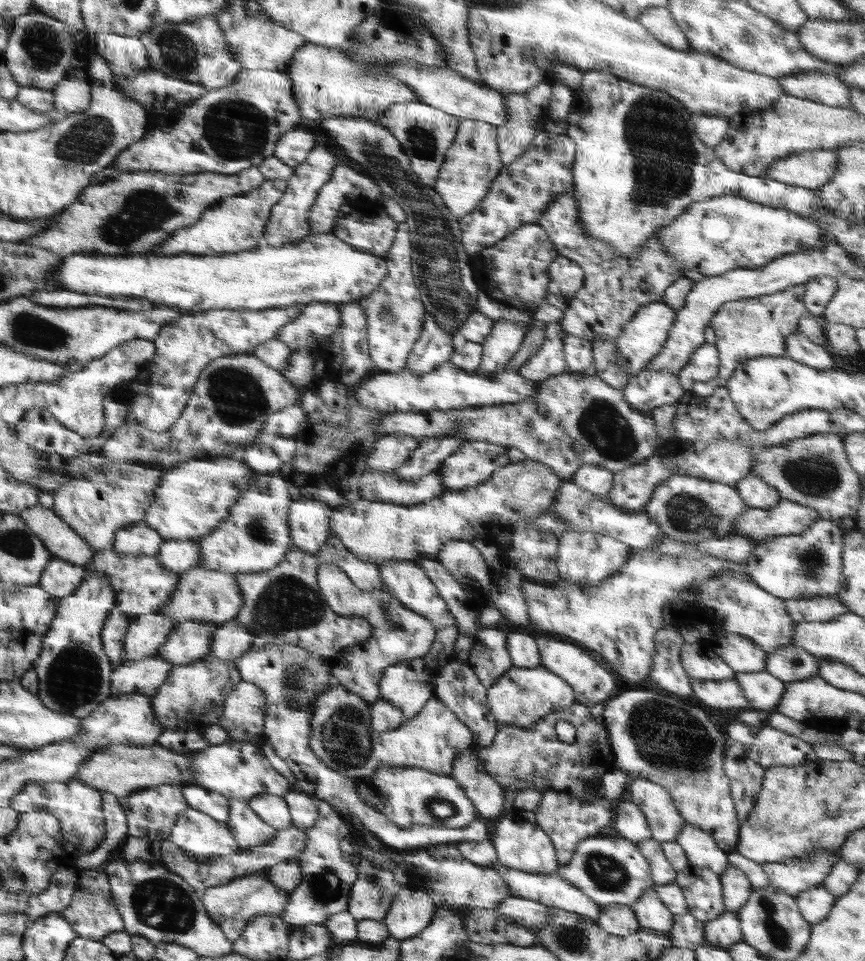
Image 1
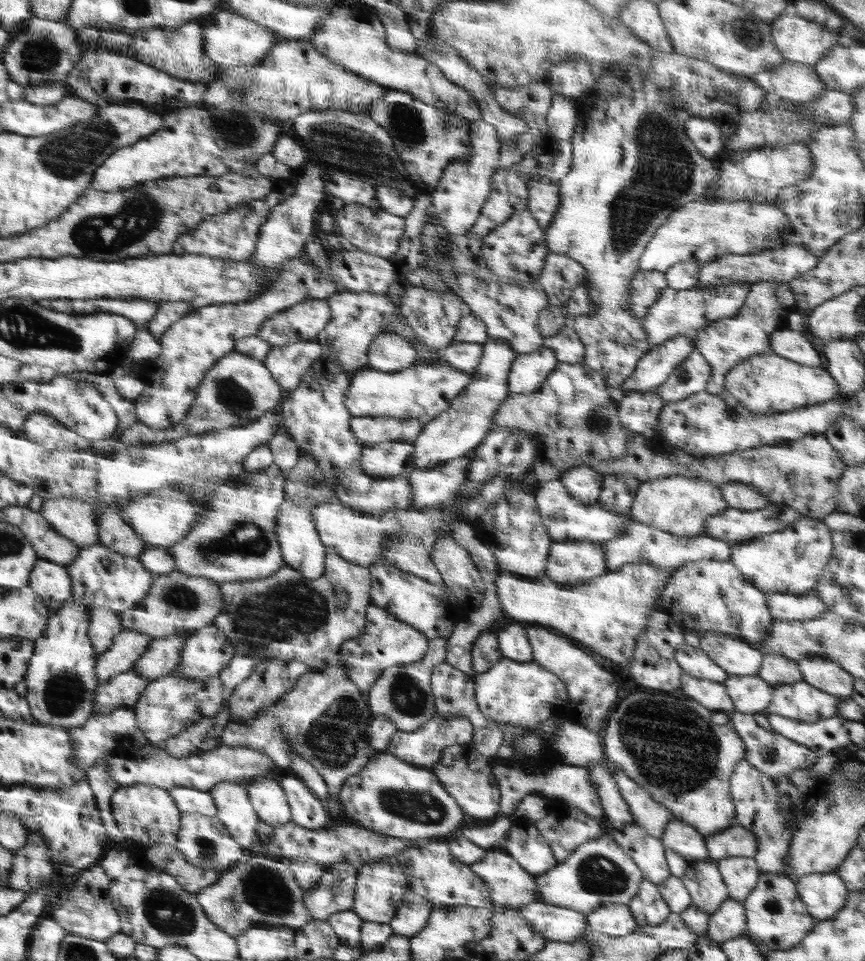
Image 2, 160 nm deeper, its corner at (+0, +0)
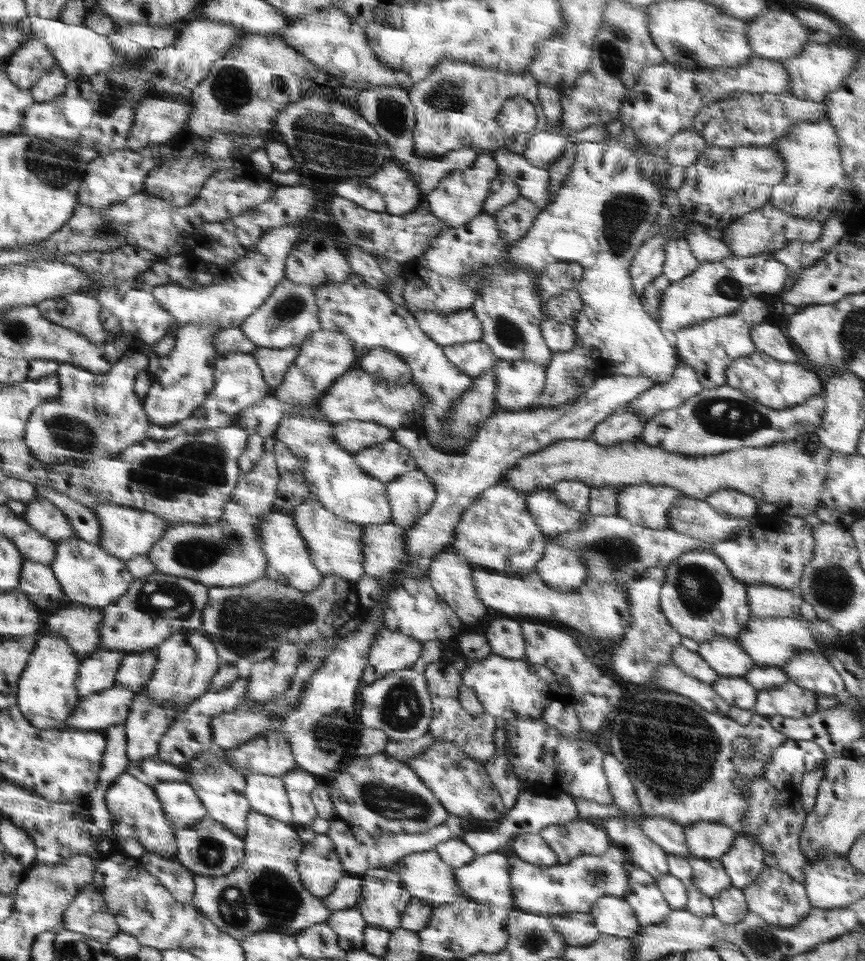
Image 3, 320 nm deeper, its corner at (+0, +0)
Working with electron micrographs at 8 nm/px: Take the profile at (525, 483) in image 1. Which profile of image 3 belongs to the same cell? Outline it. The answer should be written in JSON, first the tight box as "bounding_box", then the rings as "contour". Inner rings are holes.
{"bounding_box":[290,498,364,584],"contour":[[[316,498],[306,499],[290,512],[294,516],[296,529],[304,536],[310,548],[312,564],[323,574],[341,576],[356,584],[363,572],[364,527],[348,522],[326,510]]]}

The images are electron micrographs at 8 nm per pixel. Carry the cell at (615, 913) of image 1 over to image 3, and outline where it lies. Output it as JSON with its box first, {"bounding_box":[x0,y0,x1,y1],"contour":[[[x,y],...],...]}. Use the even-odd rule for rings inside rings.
{"bounding_box":[590,896,641,938],"contour":[[[602,896],[590,911],[597,930],[604,935],[630,938],[641,928],[625,899],[618,896]]]}

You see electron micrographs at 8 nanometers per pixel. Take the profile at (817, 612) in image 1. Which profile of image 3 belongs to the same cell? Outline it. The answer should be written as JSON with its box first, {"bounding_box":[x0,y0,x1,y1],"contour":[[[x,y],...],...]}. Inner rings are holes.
{"bounding_box":[745,584,803,618],"contour":[[[748,584],[745,587],[752,617],[799,618],[803,600],[797,589]]]}

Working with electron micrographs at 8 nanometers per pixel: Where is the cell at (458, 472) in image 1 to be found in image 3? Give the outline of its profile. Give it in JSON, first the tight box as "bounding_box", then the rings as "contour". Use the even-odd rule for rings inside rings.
{"bounding_box":[385,469,436,530],"contour":[[[419,469],[387,482],[385,487],[391,508],[390,522],[406,530],[417,525],[436,496],[431,478]]]}

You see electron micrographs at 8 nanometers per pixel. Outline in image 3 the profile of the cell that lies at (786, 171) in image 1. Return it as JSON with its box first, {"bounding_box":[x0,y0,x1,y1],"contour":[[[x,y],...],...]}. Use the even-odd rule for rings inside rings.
{"bounding_box":[676,145,787,231],"contour":[[[770,145],[704,149],[698,158],[685,167],[684,180],[676,189],[683,212],[712,231],[724,230],[734,218],[754,212],[769,202],[772,185],[787,173],[777,148]]]}

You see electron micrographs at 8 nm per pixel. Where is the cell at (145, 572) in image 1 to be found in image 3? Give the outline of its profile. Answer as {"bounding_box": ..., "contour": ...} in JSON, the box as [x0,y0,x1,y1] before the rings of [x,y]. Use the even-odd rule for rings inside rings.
{"bounding_box":[50,537,136,607],"contour":[[[76,537],[60,540],[57,544],[58,554],[50,565],[63,587],[64,596],[72,601],[81,602],[84,606],[107,607],[122,598],[135,582],[136,578],[131,575],[126,561],[112,556],[98,544]]]}

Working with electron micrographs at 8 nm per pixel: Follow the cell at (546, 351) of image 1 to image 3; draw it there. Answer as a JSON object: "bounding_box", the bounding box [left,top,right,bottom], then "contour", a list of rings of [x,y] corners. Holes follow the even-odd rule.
{"bounding_box":[496,360,546,410],"contour":[[[496,360],[496,408],[527,410],[544,391],[546,366],[530,360]]]}

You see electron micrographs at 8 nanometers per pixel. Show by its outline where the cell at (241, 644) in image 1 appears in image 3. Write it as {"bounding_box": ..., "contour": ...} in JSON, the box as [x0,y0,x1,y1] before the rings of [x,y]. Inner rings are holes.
{"bounding_box":[142,628,227,705],"contour":[[[201,628],[172,635],[154,649],[158,656],[155,664],[155,675],[142,688],[143,692],[154,702],[167,702],[169,700],[169,702],[180,705],[191,703],[199,696],[207,694],[216,672],[220,670],[220,667],[227,665],[219,657],[215,643]]]}

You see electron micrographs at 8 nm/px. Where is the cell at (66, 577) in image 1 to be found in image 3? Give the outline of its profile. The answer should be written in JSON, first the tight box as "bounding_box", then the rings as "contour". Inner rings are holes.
{"bounding_box":[18,560,64,608],"contour":[[[25,560],[18,588],[39,608],[56,607],[60,599],[64,600],[63,587],[50,564]]]}

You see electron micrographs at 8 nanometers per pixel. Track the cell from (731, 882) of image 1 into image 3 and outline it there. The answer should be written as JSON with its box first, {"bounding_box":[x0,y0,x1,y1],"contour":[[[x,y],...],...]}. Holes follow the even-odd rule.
{"bounding_box":[719,830,766,891],"contour":[[[739,830],[728,852],[719,859],[728,873],[731,887],[742,891],[756,882],[756,878],[766,868],[762,845],[752,835]]]}

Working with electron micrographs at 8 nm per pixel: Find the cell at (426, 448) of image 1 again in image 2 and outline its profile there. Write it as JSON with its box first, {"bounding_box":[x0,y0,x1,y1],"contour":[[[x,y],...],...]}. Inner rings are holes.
{"bounding_box":[414,339,517,470],"contour":[[[489,339],[483,344],[482,358],[480,364],[476,367],[476,371],[470,374],[470,382],[464,388],[464,392],[460,392],[460,396],[452,400],[452,404],[440,412],[430,423],[424,425],[419,433],[418,438],[414,440],[414,470],[430,470],[436,468],[444,462],[468,456],[475,447],[484,441],[484,438],[492,430],[494,425],[494,415],[502,402],[508,397],[507,378],[511,369],[512,361],[516,358],[517,353],[514,352],[505,342],[497,342],[497,339]]]}

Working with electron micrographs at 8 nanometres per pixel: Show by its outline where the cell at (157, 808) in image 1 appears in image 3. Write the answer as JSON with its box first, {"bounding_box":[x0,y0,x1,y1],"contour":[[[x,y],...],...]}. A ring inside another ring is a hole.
{"bounding_box":[105,769,177,858],"contour":[[[124,769],[111,784],[105,794],[105,803],[113,820],[113,832],[120,839],[137,840],[145,852],[153,852],[164,858],[173,858],[177,854],[177,844],[173,826],[165,817],[162,805],[152,786],[140,782]]]}

